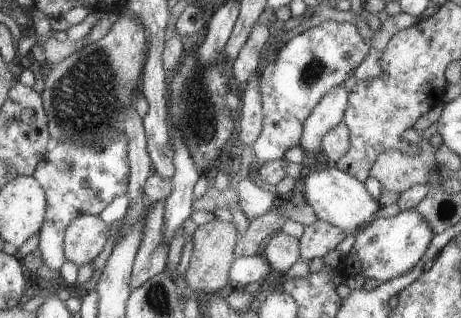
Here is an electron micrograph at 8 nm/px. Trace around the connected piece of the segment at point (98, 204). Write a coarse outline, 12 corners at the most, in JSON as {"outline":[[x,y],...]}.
{"outline":[[125,133],[51,143],[31,175],[46,199],[36,249],[59,271],[65,226],[127,191]]}

